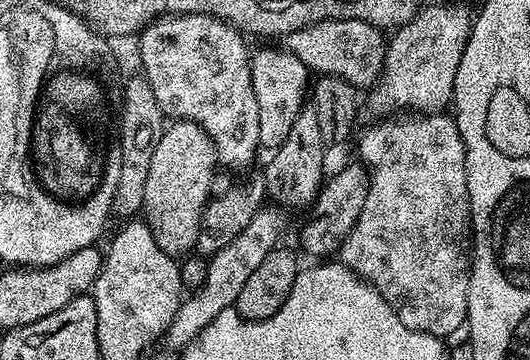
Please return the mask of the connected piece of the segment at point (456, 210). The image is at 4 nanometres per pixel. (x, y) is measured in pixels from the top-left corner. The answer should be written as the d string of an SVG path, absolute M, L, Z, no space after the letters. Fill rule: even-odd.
M412 115L409 121L386 121L382 125L374 125L360 137L361 162L366 163L370 170L368 194L366 203L362 203L362 215L354 223L350 235L340 246L339 260L351 273L356 274L361 281L372 285L378 290L389 305L395 308L396 314L415 333L429 333L441 339L448 339L451 333L465 328L468 320L468 275L470 272L470 230L472 228L472 208L468 198L468 184L466 183L466 155L462 135L458 131L455 120L448 115Z

